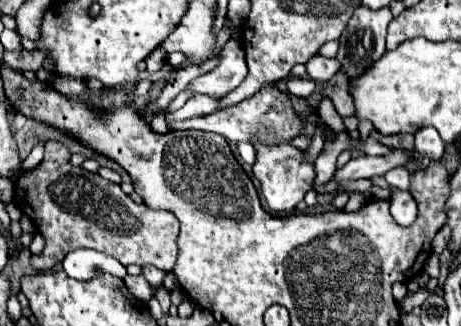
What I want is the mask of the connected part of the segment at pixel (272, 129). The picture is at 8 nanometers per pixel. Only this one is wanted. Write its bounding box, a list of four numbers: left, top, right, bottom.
[170,84,300,142]

